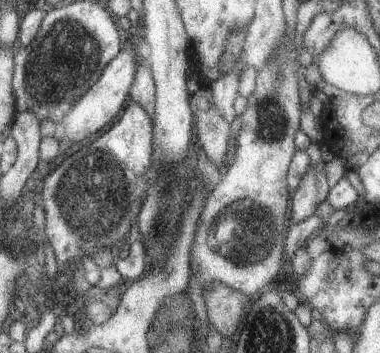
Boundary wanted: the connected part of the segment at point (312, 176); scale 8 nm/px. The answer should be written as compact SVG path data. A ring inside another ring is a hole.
M308 160L306 172L303 172L297 188L290 193L288 218L298 222L313 214L315 206L327 198L329 191L326 183L324 162L312 165Z

